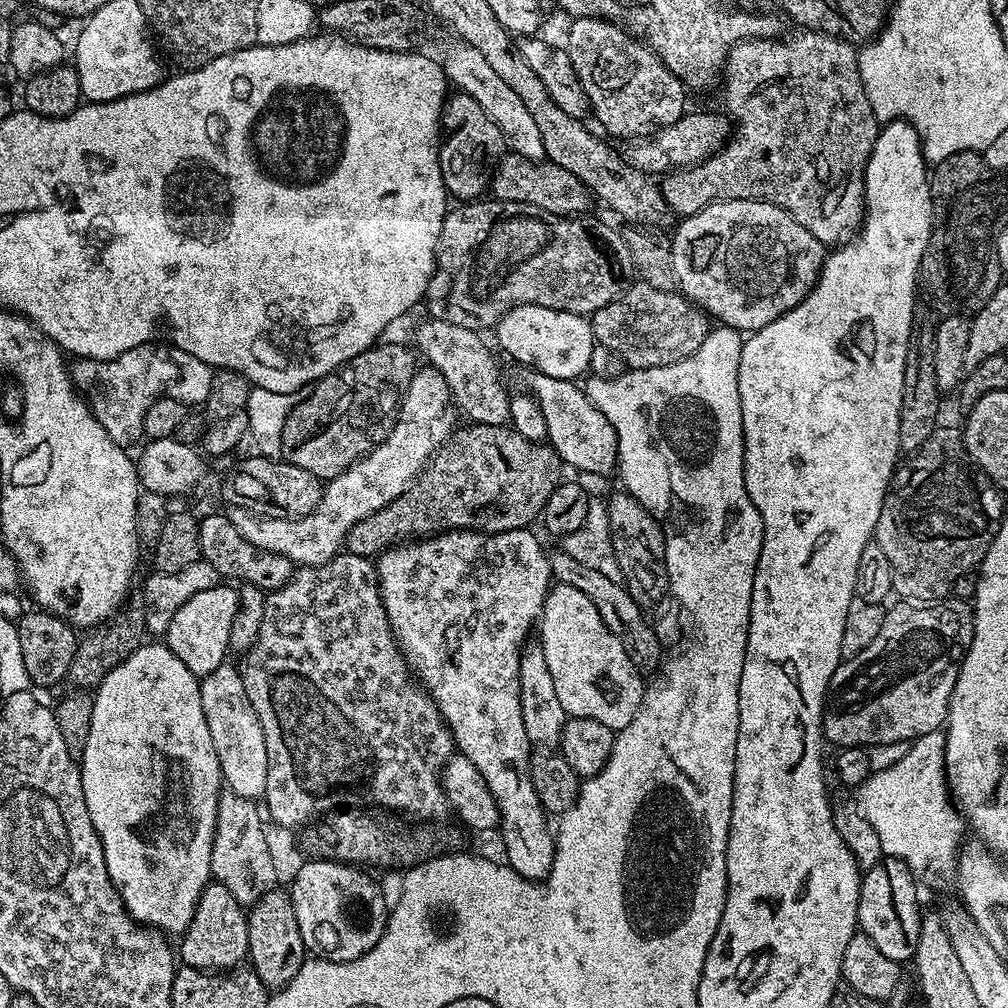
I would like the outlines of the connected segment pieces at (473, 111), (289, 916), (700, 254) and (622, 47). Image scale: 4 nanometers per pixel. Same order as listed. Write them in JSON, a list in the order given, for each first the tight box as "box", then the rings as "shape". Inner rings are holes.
[{"box":[440,91,506,202],"shape":[[[462,91],[449,95],[444,106],[442,124],[446,135],[440,145],[440,158],[443,161],[444,184],[448,187],[449,197],[460,202],[481,199],[489,191],[496,165],[506,155],[504,132],[474,98]]]},{"box":[247,891,306,990],"shape":[[[287,891],[267,892],[258,903],[251,905],[247,917],[250,967],[268,989],[282,990],[296,977],[306,959],[302,930],[298,930],[298,918],[294,918],[292,897]]]},{"box":[670,199,826,334],"shape":[[[766,199],[719,200],[716,204],[711,204],[702,210],[698,210],[693,216],[683,217],[675,225],[670,239],[672,241],[672,253],[674,254],[674,274],[676,275],[679,291],[687,299],[691,300],[697,308],[707,313],[713,321],[719,322],[725,328],[734,328],[741,334],[751,334],[762,330],[766,326],[770,326],[770,322],[782,318],[782,314],[794,310],[794,306],[798,306],[798,302],[805,300],[810,294],[812,287],[815,286],[817,278],[820,276],[826,255],[826,245],[817,236],[810,234],[810,230],[806,230],[806,226],[799,224],[785,208],[779,208],[778,205],[771,204]]]},{"box":[566,16,686,138],"shape":[[[582,16],[573,19],[571,23],[572,29],[568,32],[568,44],[566,43],[568,57],[582,86],[588,92],[591,115],[596,115],[597,122],[609,132],[609,137],[644,138],[678,122],[678,118],[686,111],[686,85],[665,66],[657,52],[653,52],[643,39],[637,38],[619,23],[602,20],[598,16]]]}]

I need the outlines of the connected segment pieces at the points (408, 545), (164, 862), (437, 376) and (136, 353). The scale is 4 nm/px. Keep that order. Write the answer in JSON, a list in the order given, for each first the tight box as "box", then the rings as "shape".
[{"box":[376,528,556,882],"shape":[[[515,528],[509,532],[462,532],[459,530],[437,532],[435,536],[393,545],[381,553],[376,562],[380,593],[382,594],[383,605],[386,606],[387,620],[392,626],[392,632],[396,636],[396,642],[404,655],[404,659],[419,683],[438,706],[444,721],[448,723],[448,729],[452,732],[453,745],[458,749],[459,755],[470,758],[470,762],[474,762],[474,766],[478,766],[478,772],[486,778],[486,786],[490,790],[490,794],[494,794],[496,805],[500,811],[498,833],[500,832],[501,838],[504,839],[503,859],[515,872],[522,874],[522,878],[537,882],[547,880],[550,870],[554,866],[556,846],[554,832],[550,824],[548,828],[549,813],[545,812],[542,802],[538,798],[538,790],[534,790],[534,782],[532,781],[534,752],[528,743],[526,726],[522,722],[522,698],[520,697],[518,666],[520,665],[520,653],[524,651],[526,641],[529,639],[529,637],[527,638],[528,631],[531,628],[533,631],[534,625],[539,621],[548,597],[548,590],[554,583],[548,557],[549,553],[544,552],[539,538],[532,533],[532,530]]]},{"box":[78,642,222,934],"shape":[[[145,642],[140,645],[138,650],[134,650],[134,654],[130,654],[130,658],[126,658],[118,666],[114,666],[114,670],[110,670],[106,674],[106,678],[102,678],[102,682],[94,690],[92,696],[92,713],[90,714],[90,738],[86,738],[86,750],[78,757],[80,765],[80,777],[82,778],[82,794],[86,798],[86,810],[90,814],[90,822],[94,826],[94,830],[98,834],[98,838],[102,842],[102,850],[106,858],[106,870],[110,874],[110,882],[118,890],[120,900],[124,904],[124,909],[130,913],[132,919],[138,924],[145,925],[153,930],[159,930],[161,933],[176,932],[182,934],[190,926],[190,918],[194,918],[194,910],[198,904],[198,898],[202,894],[202,890],[213,879],[212,863],[210,862],[210,854],[212,853],[212,843],[214,842],[214,826],[218,818],[218,798],[222,791],[222,777],[220,775],[220,763],[218,762],[218,754],[214,750],[214,738],[210,738],[210,726],[206,726],[206,714],[202,710],[202,694],[200,693],[200,680],[190,670],[186,670],[186,666],[182,663],[182,658],[178,658],[171,650],[167,643],[151,644]]]},{"box":[226,367,458,568],"shape":[[[421,367],[400,402],[396,425],[389,430],[388,437],[345,468],[342,474],[327,481],[324,496],[315,510],[306,514],[306,518],[287,520],[255,516],[245,508],[229,507],[226,512],[228,521],[235,526],[238,534],[242,534],[242,538],[246,538],[246,542],[255,548],[282,554],[293,565],[313,568],[330,562],[340,555],[346,534],[350,534],[355,524],[394,502],[394,498],[401,496],[412,485],[412,481],[423,472],[425,464],[435,456],[437,448],[452,435],[456,416],[458,412],[446,378],[434,367]]]},{"box":[71,343,176,446],"shape":[[[155,343],[134,346],[134,350],[126,350],[126,354],[118,354],[113,360],[76,358],[71,361],[72,384],[88,401],[88,408],[102,422],[106,434],[118,445],[129,446],[144,436],[146,410],[176,380],[176,364],[171,355],[156,347]]]}]

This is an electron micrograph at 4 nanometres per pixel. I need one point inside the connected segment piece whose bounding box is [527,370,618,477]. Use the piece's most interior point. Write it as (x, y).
(582, 436)

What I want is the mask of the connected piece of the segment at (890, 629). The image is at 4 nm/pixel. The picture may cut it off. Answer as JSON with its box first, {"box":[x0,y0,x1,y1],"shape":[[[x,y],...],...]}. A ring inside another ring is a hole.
{"box":[822,602,972,749],"shape":[[[900,602],[897,608],[892,608],[883,613],[880,621],[880,629],[874,642],[862,650],[854,658],[843,661],[834,670],[832,681],[828,683],[828,694],[824,697],[824,714],[822,717],[822,736],[825,741],[836,744],[837,749],[858,748],[861,746],[871,746],[880,743],[892,743],[899,740],[913,741],[920,736],[925,736],[931,732],[939,732],[945,727],[948,719],[948,703],[952,697],[952,691],[956,685],[956,679],[960,673],[960,664],[964,660],[964,653],[968,651],[972,641],[972,609],[964,602],[936,602],[931,606],[913,606],[908,602]]]}

